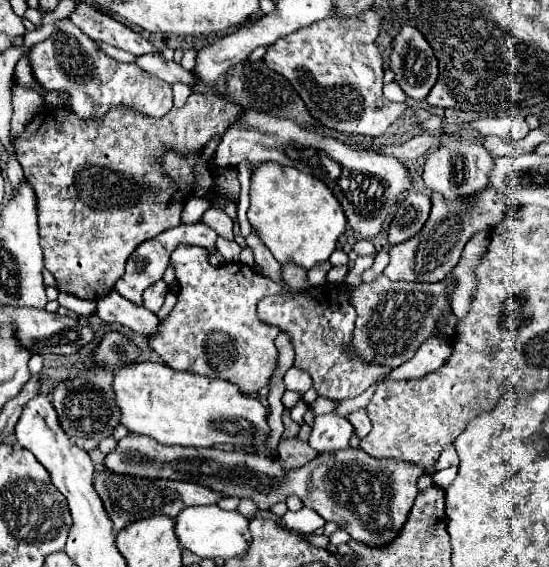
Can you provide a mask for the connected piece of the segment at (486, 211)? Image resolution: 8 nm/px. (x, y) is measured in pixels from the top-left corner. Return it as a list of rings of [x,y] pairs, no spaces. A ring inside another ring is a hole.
[[[487,185],[479,195],[469,197],[469,201],[449,201],[441,197],[441,193],[431,193],[431,201],[433,201],[431,215],[429,221],[423,225],[421,233],[417,233],[411,241],[391,247],[389,251],[391,261],[383,271],[391,281],[417,281],[417,283],[443,281],[459,263],[463,247],[471,239],[471,235],[475,235],[477,231],[497,227],[513,211],[509,199],[499,197],[499,193],[491,185]]]

